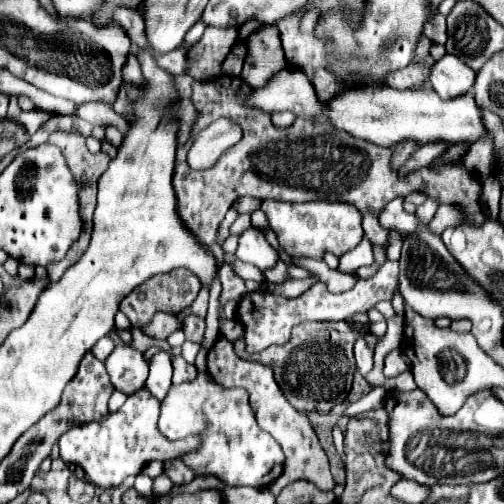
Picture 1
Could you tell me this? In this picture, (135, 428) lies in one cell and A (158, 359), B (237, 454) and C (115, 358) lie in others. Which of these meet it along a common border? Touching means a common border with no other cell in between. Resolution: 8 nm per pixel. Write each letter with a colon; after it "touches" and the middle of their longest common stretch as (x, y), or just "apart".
A: touches (151, 393)
B: touches (177, 439)
C: touches (136, 390)

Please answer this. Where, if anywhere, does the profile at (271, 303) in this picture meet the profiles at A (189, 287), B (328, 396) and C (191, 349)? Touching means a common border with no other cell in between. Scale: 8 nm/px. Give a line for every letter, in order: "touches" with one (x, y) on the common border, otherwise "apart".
A: apart
B: touches (290, 335)
C: apart

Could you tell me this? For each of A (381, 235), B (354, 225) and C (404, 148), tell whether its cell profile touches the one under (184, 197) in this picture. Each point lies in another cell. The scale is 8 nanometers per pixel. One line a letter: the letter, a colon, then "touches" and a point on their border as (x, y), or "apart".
A: touches (371, 214)
B: touches (315, 200)
C: touches (391, 161)

